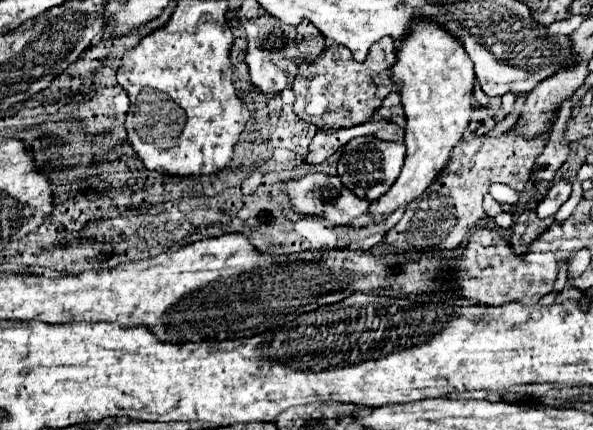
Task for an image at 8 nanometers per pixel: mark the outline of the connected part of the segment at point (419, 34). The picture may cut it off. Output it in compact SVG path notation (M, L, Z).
M414 18L404 38L396 44L396 62L390 66L388 76L400 88L406 114L404 144L408 152L402 174L394 186L372 204L372 216L386 216L418 198L448 162L450 152L456 142L460 142L468 122L484 116L492 116L496 123L503 120L498 113L501 106L472 107L472 88L476 82L472 60L464 52L464 44L444 26L432 18Z

